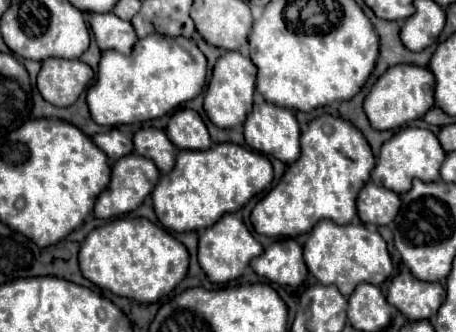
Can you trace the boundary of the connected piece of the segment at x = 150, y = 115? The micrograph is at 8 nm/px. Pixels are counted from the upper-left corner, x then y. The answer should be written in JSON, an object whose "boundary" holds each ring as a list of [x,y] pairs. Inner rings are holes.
{"boundary":[[[153,33],[139,39],[131,55],[103,51],[97,81],[87,91],[89,113],[97,125],[107,127],[151,121],[197,97],[205,87],[205,79],[207,59],[193,41]]]}

